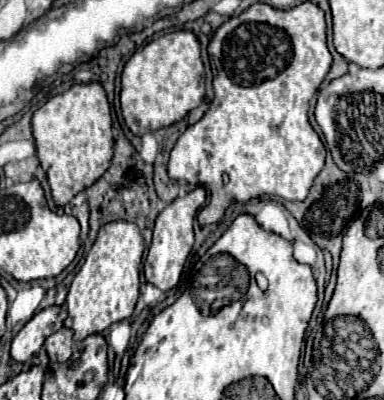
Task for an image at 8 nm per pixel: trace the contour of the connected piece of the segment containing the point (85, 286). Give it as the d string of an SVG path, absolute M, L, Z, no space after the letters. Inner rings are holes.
M113 221L101 227L91 251L79 273L75 275L69 295L67 309L69 317L65 325L73 329L75 341L81 341L93 333L105 331L109 325L123 321L133 315L139 297L139 267L143 261L145 243L135 223Z

